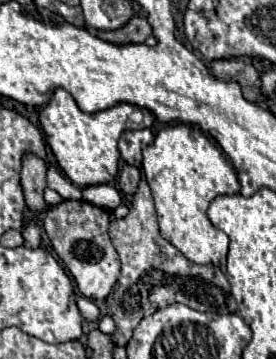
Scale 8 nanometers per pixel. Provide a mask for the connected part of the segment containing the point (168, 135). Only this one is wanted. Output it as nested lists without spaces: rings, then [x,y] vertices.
[[[184,123],[170,125],[160,129],[154,143],[144,149],[142,169],[152,189],[162,237],[198,265],[226,263],[228,237],[210,225],[206,209],[214,197],[238,193],[240,181],[236,169],[220,147],[196,127],[188,127]]]

